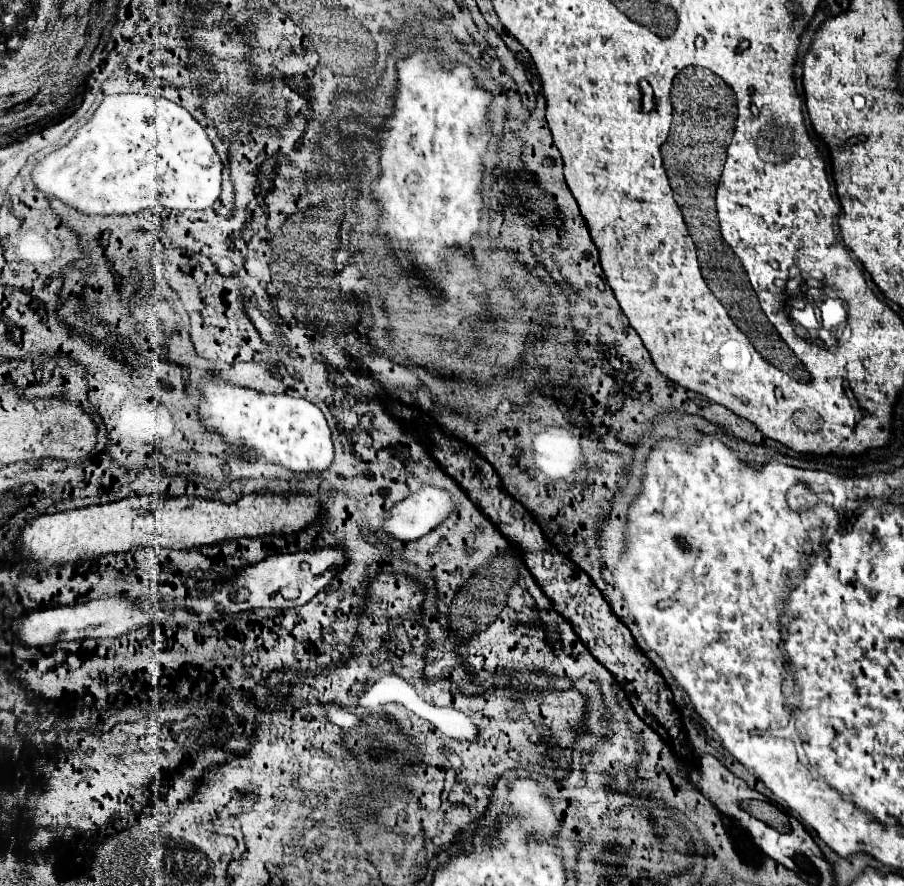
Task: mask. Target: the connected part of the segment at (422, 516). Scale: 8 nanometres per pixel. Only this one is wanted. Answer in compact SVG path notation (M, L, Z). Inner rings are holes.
M422 485L416 493L412 493L404 501L396 503L386 513L384 523L382 523L382 531L394 539L400 539L400 541L416 541L416 539L428 535L430 531L434 531L446 517L450 517L450 513L454 509L456 509L456 503L454 503L450 491L434 487L434 485Z

